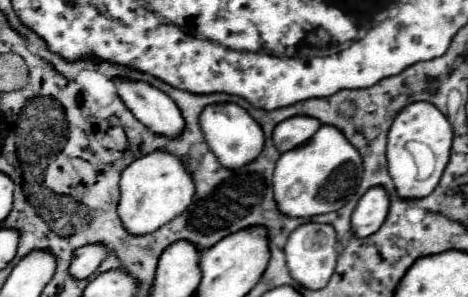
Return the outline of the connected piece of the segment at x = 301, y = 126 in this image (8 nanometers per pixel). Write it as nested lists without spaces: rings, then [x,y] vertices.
[[[306,115],[290,117],[290,119],[276,125],[274,135],[272,135],[274,145],[280,153],[296,149],[304,141],[308,141],[318,131],[318,127],[320,127],[320,121],[314,117],[306,117]]]

